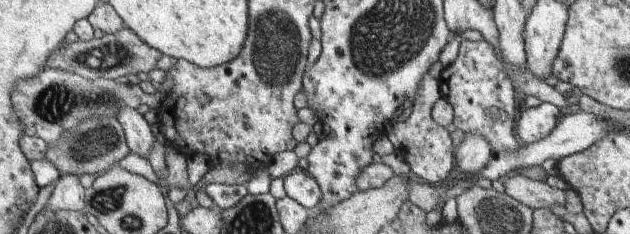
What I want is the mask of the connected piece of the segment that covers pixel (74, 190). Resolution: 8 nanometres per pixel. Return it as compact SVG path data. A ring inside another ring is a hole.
M63 173L50 194L46 209L58 211L84 209L84 187L80 183L80 175Z

